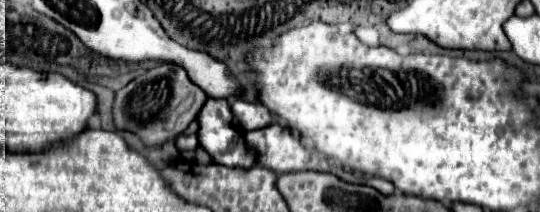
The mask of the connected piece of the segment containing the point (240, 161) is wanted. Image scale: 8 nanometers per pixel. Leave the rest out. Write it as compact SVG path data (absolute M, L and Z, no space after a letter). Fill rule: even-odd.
M210 98L208 104L204 104L204 108L200 110L198 122L200 122L200 130L198 130L200 146L212 156L212 160L216 164L222 164L228 168L242 168L242 170L250 170L250 168L258 166L258 154L256 154L256 150L252 150L246 144L242 130L230 110L228 100L212 100Z

